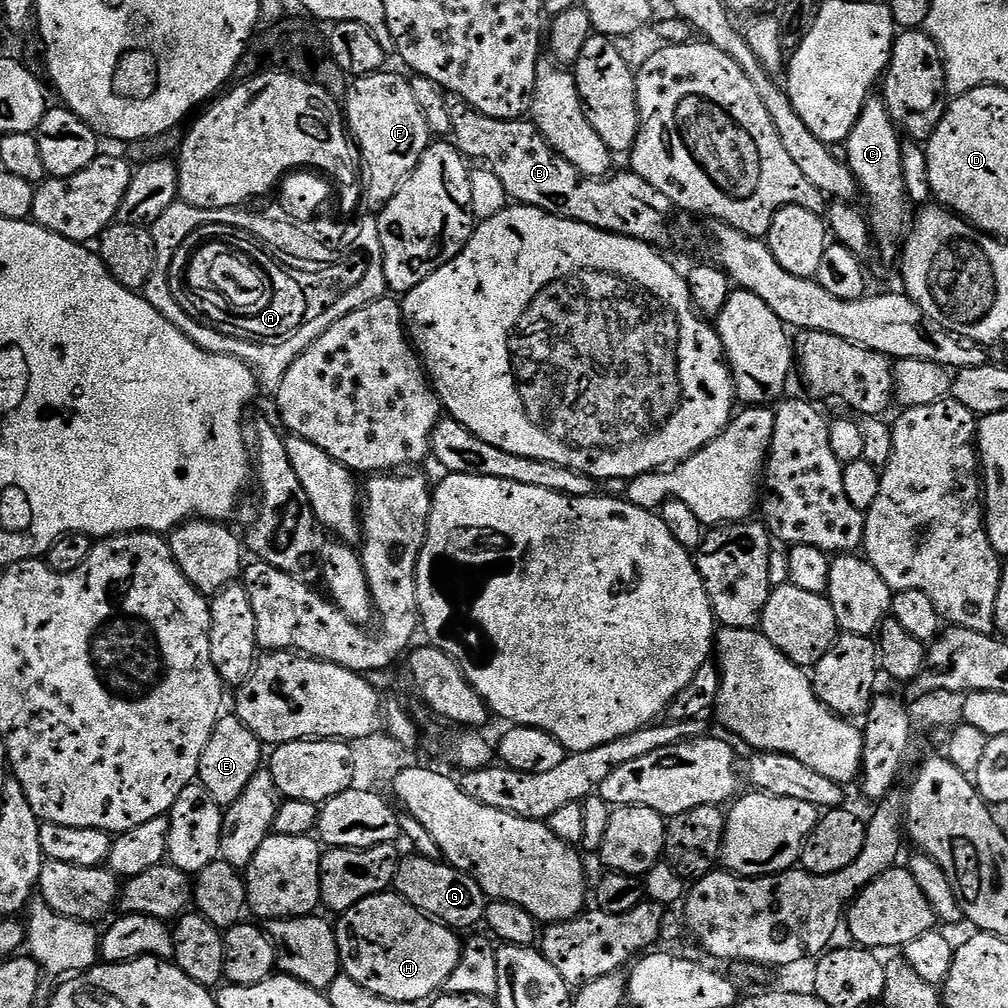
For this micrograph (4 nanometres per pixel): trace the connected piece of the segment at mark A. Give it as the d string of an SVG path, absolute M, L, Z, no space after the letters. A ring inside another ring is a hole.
M177 199L175 204L169 206L162 213L162 218L158 218L158 222L154 222L151 226L150 231L156 247L156 265L150 274L148 285L142 290L142 295L150 302L150 306L154 306L154 310L158 310L158 314L162 314L170 322L174 322L174 326L178 326L178 330L182 330L182 334L189 336L202 350L206 350L210 354L233 356L249 364L256 374L259 387L263 391L265 388L268 394L275 394L282 386L282 378L286 378L286 370L290 370L290 366L294 366L294 358L307 350L323 332L330 330L330 326L334 326L334 322L338 322L338 318L346 318L346 314L350 314L385 295L388 283L384 273L380 226L375 219L364 218L364 229L356 236L356 241L351 246L345 247L343 249L345 252L339 252L336 249L339 247L310 238L301 228L287 219L268 221L264 216L255 216L252 212L244 211L248 210L199 208L190 206L185 200ZM207 224L234 226L237 230L247 230L248 236L250 236L250 254L240 254L232 264L232 266L236 266L234 296L238 302L232 302L228 306L228 313L230 314L230 328L234 328L234 338L230 338L230 334L222 334L210 326L202 326L202 322L190 318L190 314L186 314L186 310L182 310L182 306L174 298L168 285L170 266L178 246L182 246L182 242L186 242L186 238L190 238L190 234L194 234L194 230Z

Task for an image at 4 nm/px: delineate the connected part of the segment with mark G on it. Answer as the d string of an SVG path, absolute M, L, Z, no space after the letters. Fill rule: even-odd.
M419 854L411 855L401 859L396 871L394 888L401 898L414 905L419 912L431 916L441 924L447 924L453 930L472 928L483 921L490 900L469 872L458 870L443 859L431 860Z

